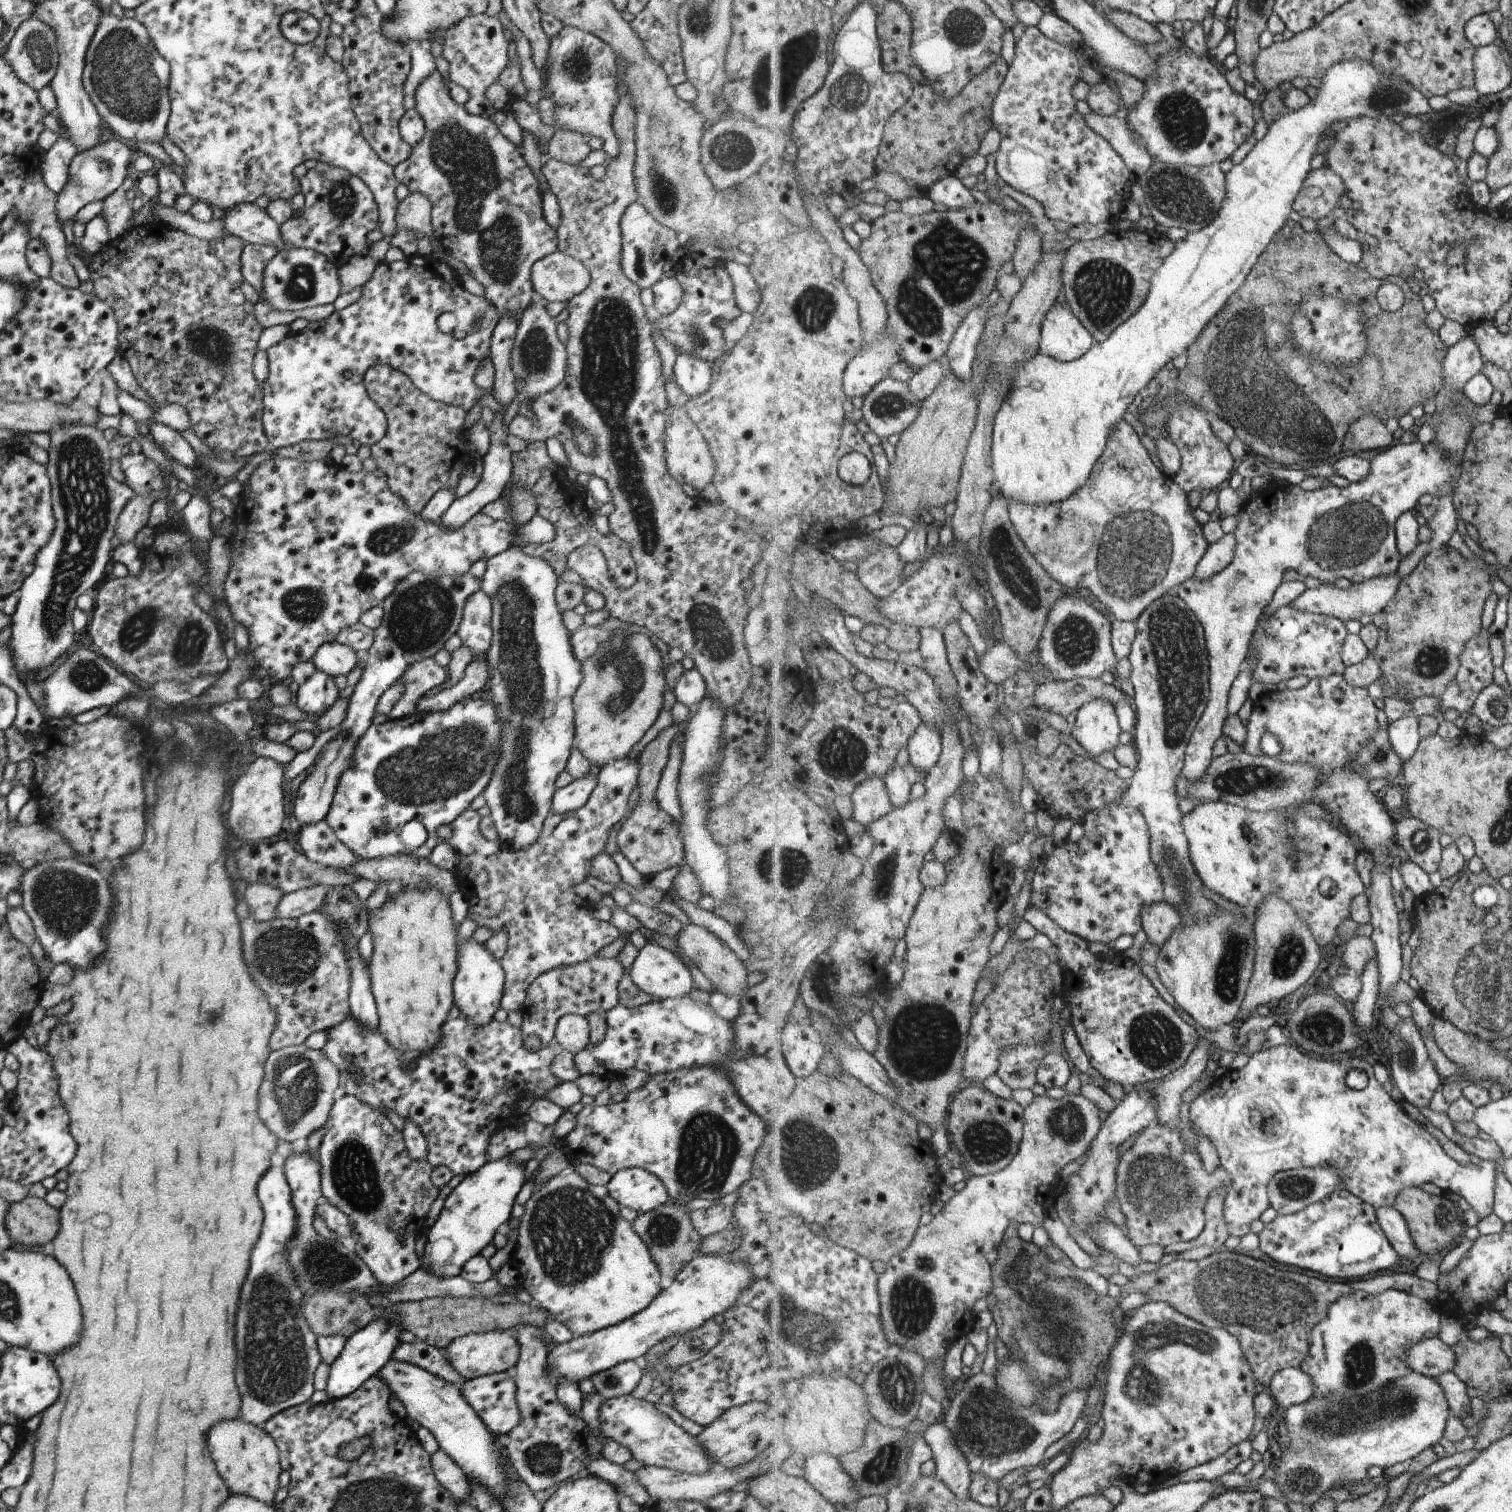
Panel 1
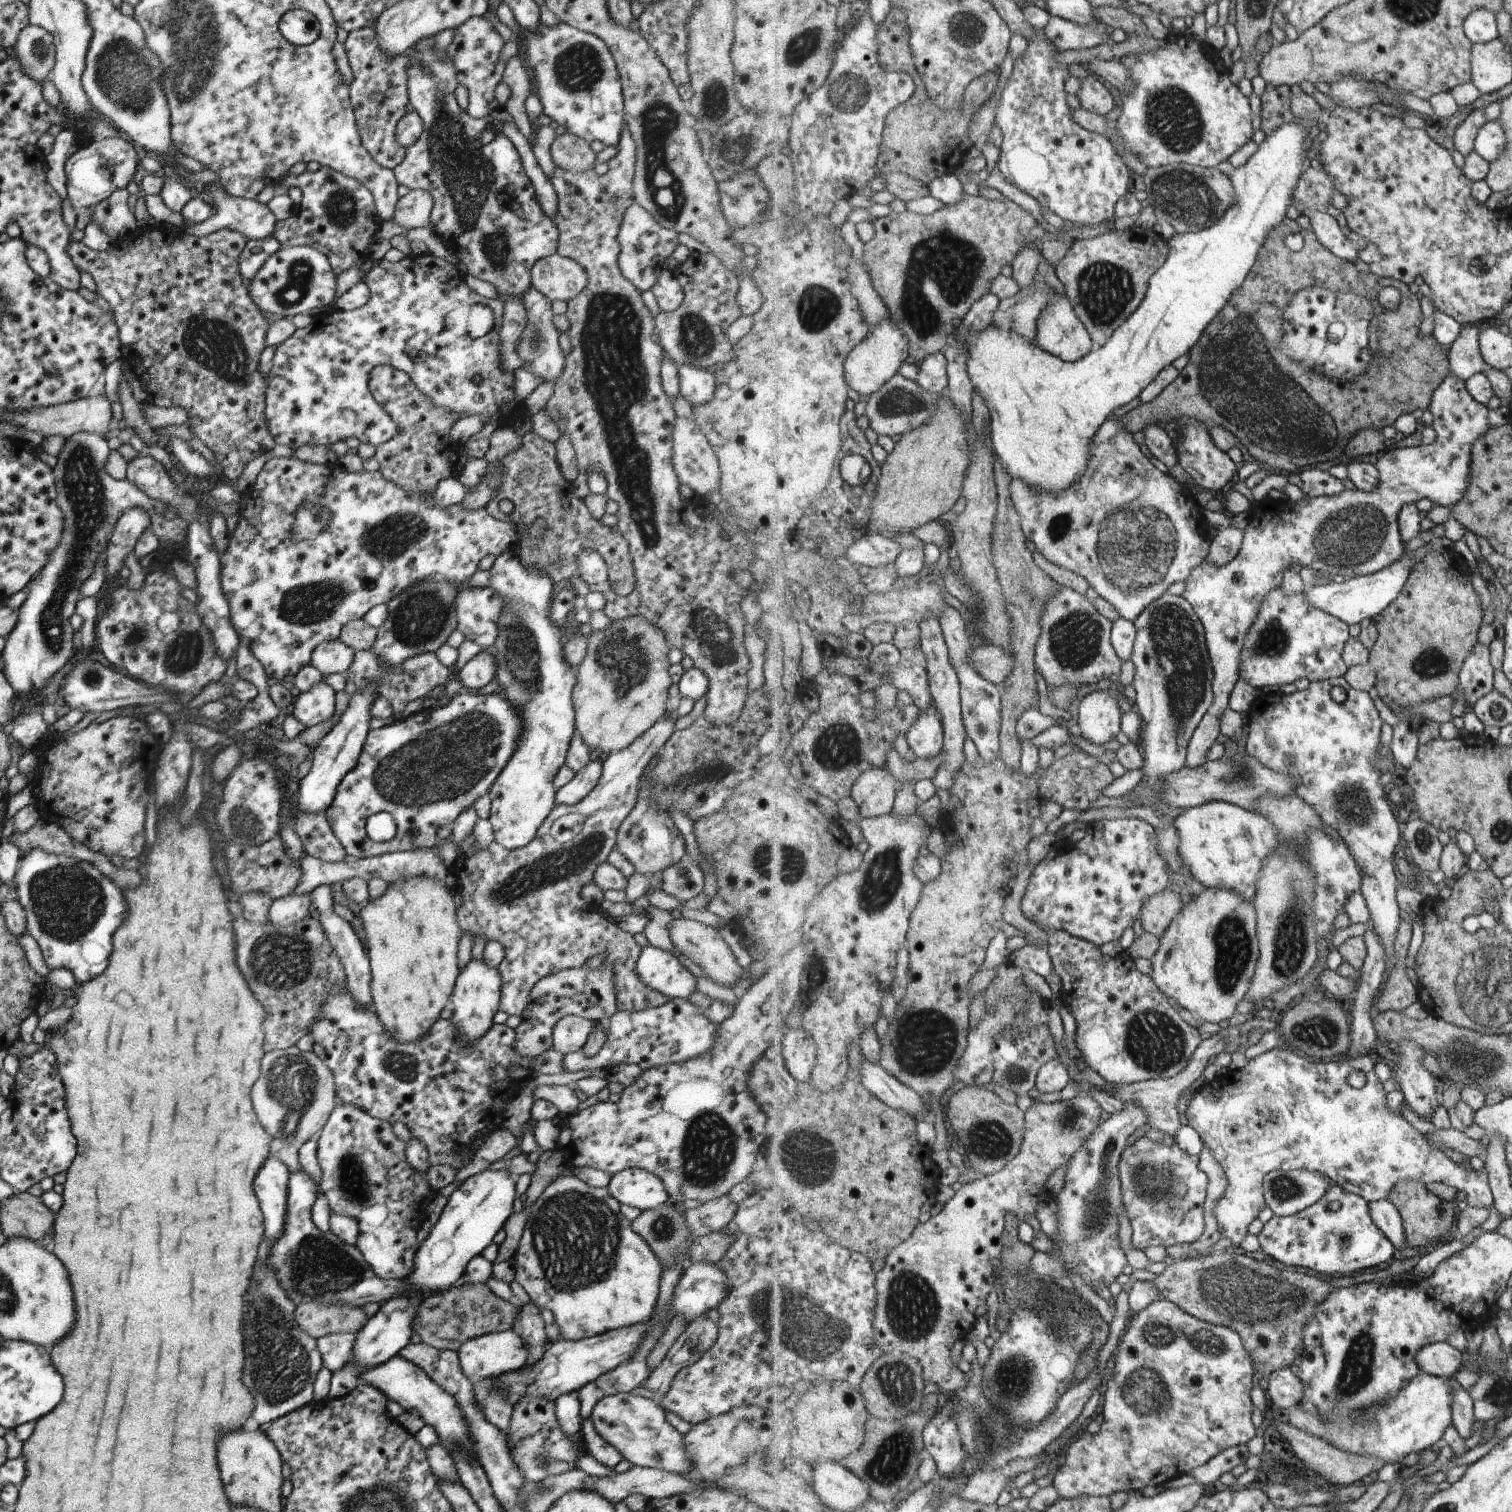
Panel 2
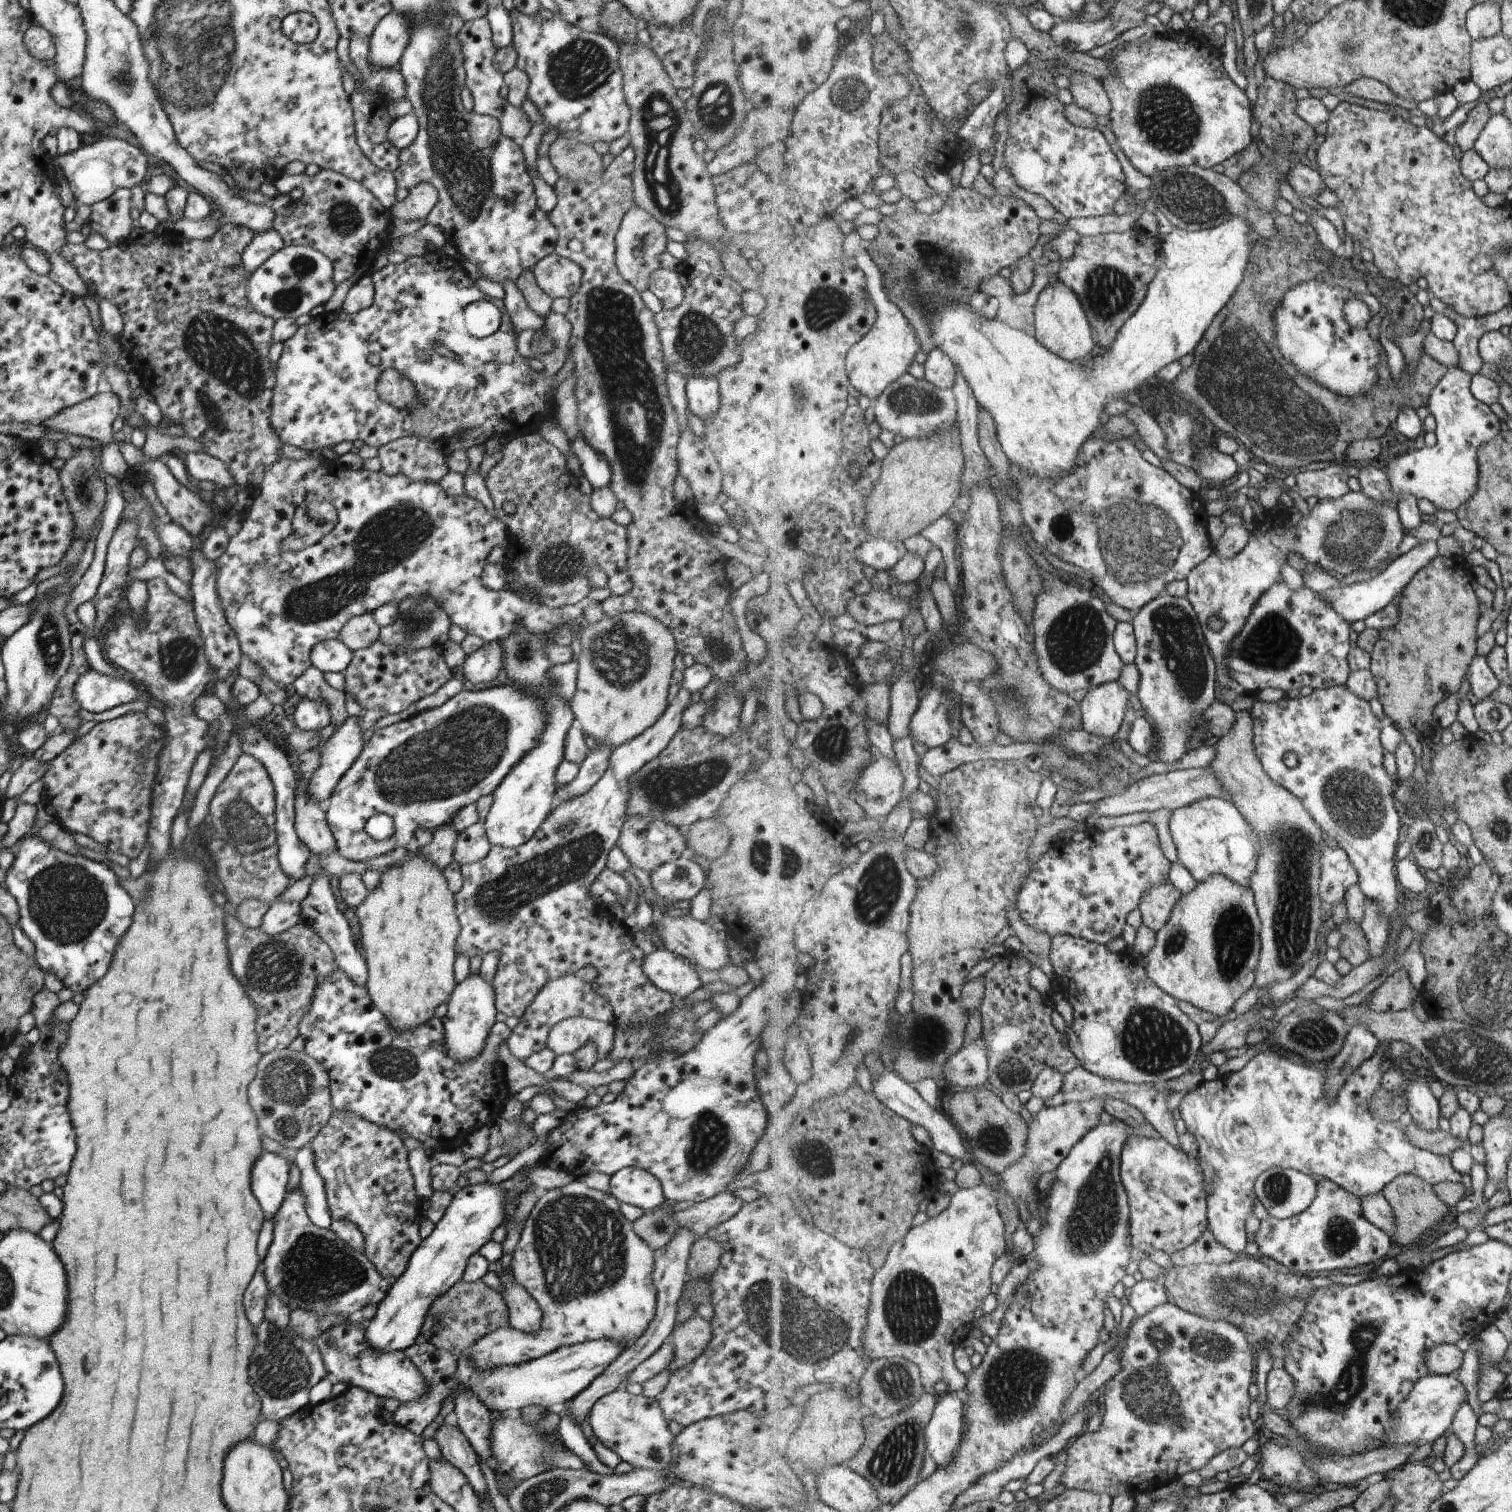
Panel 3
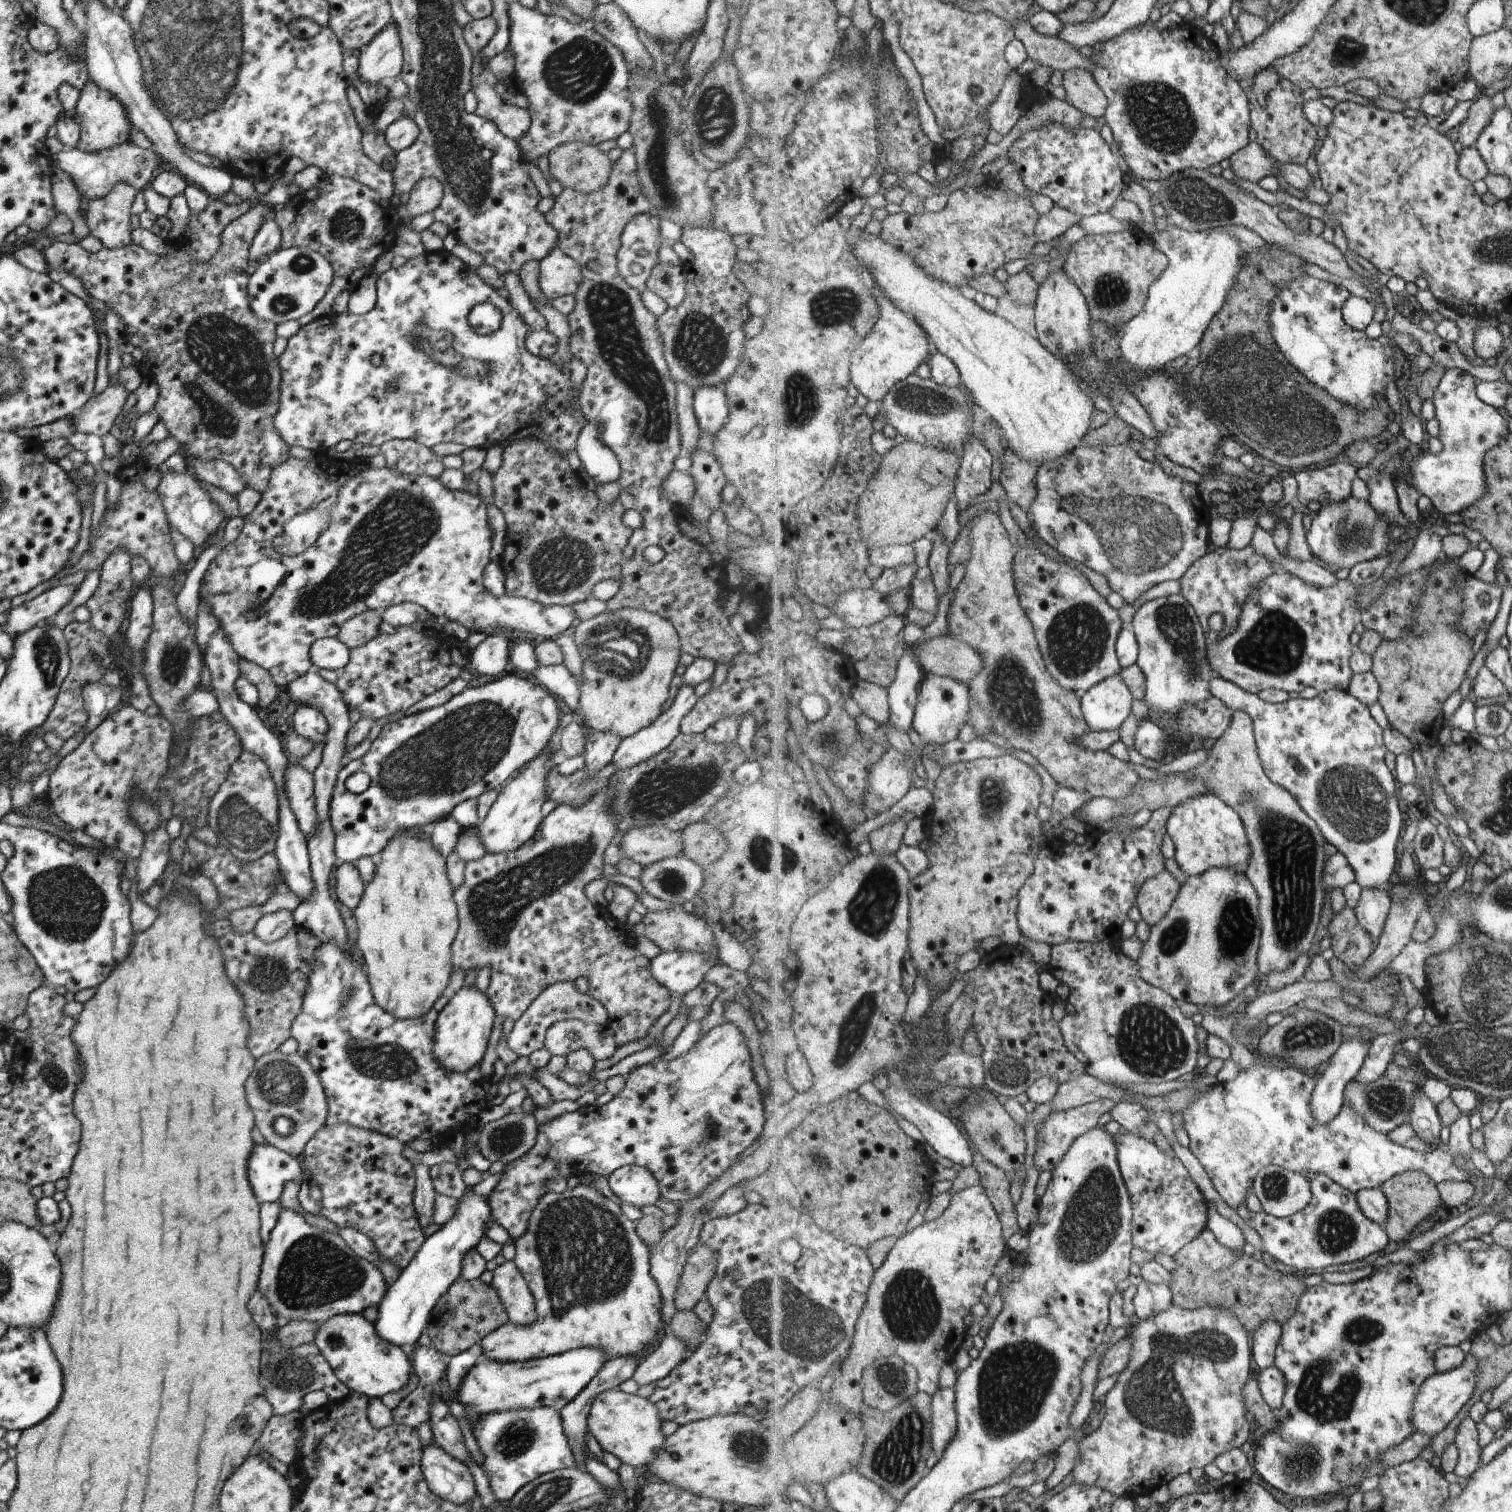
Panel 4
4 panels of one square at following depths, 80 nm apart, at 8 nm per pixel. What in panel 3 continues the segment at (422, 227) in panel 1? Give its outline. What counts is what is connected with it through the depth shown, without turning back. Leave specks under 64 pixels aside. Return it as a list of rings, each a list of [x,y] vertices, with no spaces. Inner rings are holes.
[[[431,184],[414,185],[408,190],[407,196],[395,202],[390,208],[391,216],[405,222],[425,220],[437,202],[437,192]]]

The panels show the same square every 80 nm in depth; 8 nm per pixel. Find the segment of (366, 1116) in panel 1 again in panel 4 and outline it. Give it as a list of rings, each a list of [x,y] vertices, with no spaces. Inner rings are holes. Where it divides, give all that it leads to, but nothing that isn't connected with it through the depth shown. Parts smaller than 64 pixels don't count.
[[[333,1124],[324,1125],[302,1151],[305,1156],[303,1164],[309,1172],[309,1178],[321,1190],[321,1216],[338,1228],[353,1228],[365,1234],[377,1250],[379,1258],[389,1260],[399,1270],[409,1264],[425,1240],[414,1210],[415,1176],[409,1161],[402,1155],[403,1148],[403,1142],[397,1138],[349,1124]]]

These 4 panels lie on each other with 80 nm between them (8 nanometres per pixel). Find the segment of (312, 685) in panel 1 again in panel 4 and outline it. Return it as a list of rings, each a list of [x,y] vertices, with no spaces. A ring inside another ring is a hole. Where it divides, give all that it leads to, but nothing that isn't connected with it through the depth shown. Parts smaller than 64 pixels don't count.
[[[299,704],[295,712],[288,718],[288,723],[295,734],[311,740],[313,745],[321,744],[328,732],[325,716],[319,710],[315,710],[313,706]]]

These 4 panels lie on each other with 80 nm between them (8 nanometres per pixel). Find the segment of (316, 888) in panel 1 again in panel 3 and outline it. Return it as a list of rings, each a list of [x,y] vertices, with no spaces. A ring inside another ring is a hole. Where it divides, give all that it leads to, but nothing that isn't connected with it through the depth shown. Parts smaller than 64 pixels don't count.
[[[277,900],[268,905],[261,924],[258,929],[269,936],[279,934],[287,928],[291,928],[300,920],[301,906],[299,902],[285,902],[285,900]]]

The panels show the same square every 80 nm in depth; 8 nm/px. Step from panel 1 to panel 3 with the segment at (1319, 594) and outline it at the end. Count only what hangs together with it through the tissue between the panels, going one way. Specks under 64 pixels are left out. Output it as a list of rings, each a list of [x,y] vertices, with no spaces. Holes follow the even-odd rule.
[[[1420,540],[1417,545],[1409,552],[1402,554],[1395,559],[1384,572],[1378,576],[1374,576],[1369,580],[1355,582],[1342,588],[1329,588],[1326,592],[1322,593],[1322,597],[1343,616],[1347,622],[1365,621],[1369,616],[1386,608],[1393,600],[1399,597],[1409,582],[1415,578],[1415,574],[1419,570],[1427,567],[1427,564],[1433,562],[1433,558],[1439,556],[1439,546],[1435,540]]]

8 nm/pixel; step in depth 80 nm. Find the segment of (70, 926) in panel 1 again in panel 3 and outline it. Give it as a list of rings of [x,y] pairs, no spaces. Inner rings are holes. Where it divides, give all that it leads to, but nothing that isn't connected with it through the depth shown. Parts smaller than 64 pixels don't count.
[[[33,831],[26,833],[22,836],[13,846],[14,847],[14,858],[11,862],[11,866],[7,868],[7,874],[5,874],[5,888],[13,898],[18,906],[19,920],[17,920],[17,926],[22,930],[23,934],[33,942],[34,946],[34,961],[40,966],[42,972],[50,972],[61,981],[61,984],[65,988],[72,990],[74,994],[83,993],[88,986],[97,982],[109,968],[109,962],[111,962],[111,956],[113,956],[113,950],[115,944],[119,944],[119,938],[123,936],[123,932],[129,928],[131,924],[131,914],[133,914],[133,901],[131,897],[119,886],[115,874],[111,872],[111,868],[107,868],[106,864],[101,861],[95,861],[93,856],[88,857],[86,855],[73,856],[66,852],[61,852],[57,848],[49,848],[49,844],[45,844],[41,838],[37,838]]]

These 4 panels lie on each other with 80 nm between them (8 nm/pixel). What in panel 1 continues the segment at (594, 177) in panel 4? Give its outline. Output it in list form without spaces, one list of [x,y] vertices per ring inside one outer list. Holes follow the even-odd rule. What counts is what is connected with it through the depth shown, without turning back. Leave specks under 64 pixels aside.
[[[557,127],[546,143],[546,156],[565,165],[576,166],[591,151],[588,140],[579,132]]]

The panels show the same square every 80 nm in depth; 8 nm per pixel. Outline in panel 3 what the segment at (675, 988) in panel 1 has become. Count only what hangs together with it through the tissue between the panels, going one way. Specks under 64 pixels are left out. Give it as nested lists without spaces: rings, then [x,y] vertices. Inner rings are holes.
[[[662,947],[643,956],[641,970],[645,978],[647,978],[655,988],[667,992],[667,994],[673,996],[674,1000],[683,1000],[702,986],[697,972],[695,972],[695,966],[691,964],[691,962]]]

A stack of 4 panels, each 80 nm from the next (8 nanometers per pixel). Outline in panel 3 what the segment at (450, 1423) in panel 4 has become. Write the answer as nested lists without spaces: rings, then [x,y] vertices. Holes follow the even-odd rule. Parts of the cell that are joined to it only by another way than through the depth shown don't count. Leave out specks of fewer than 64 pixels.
[[[442,1423],[435,1430],[433,1438],[440,1450],[440,1456],[466,1476],[469,1486],[473,1492],[476,1492],[478,1499],[488,1498],[485,1482],[477,1464],[476,1452],[459,1427]]]

